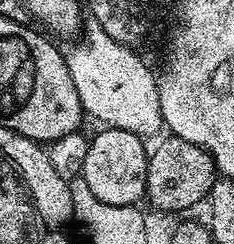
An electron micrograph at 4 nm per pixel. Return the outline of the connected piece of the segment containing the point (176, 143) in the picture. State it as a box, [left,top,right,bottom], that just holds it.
[146,136,218,213]

